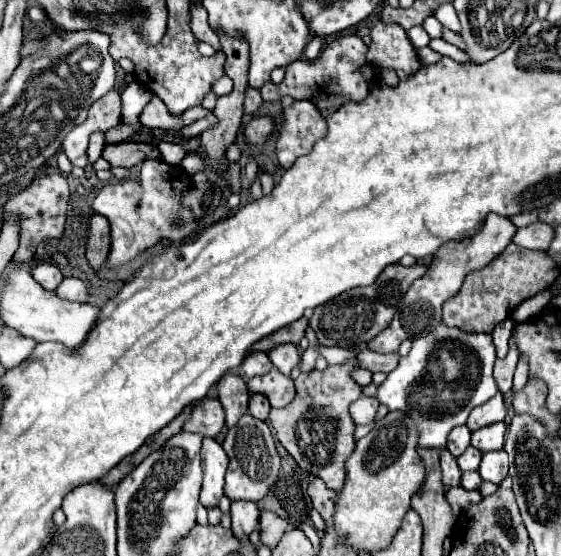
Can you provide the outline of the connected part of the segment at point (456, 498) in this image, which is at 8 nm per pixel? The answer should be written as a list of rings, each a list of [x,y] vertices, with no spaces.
[[[451,487],[451,489],[447,489],[445,499],[451,505],[453,515],[459,517],[461,511],[465,511],[471,503],[479,503],[481,501],[481,493],[479,491],[465,491],[463,487]]]

